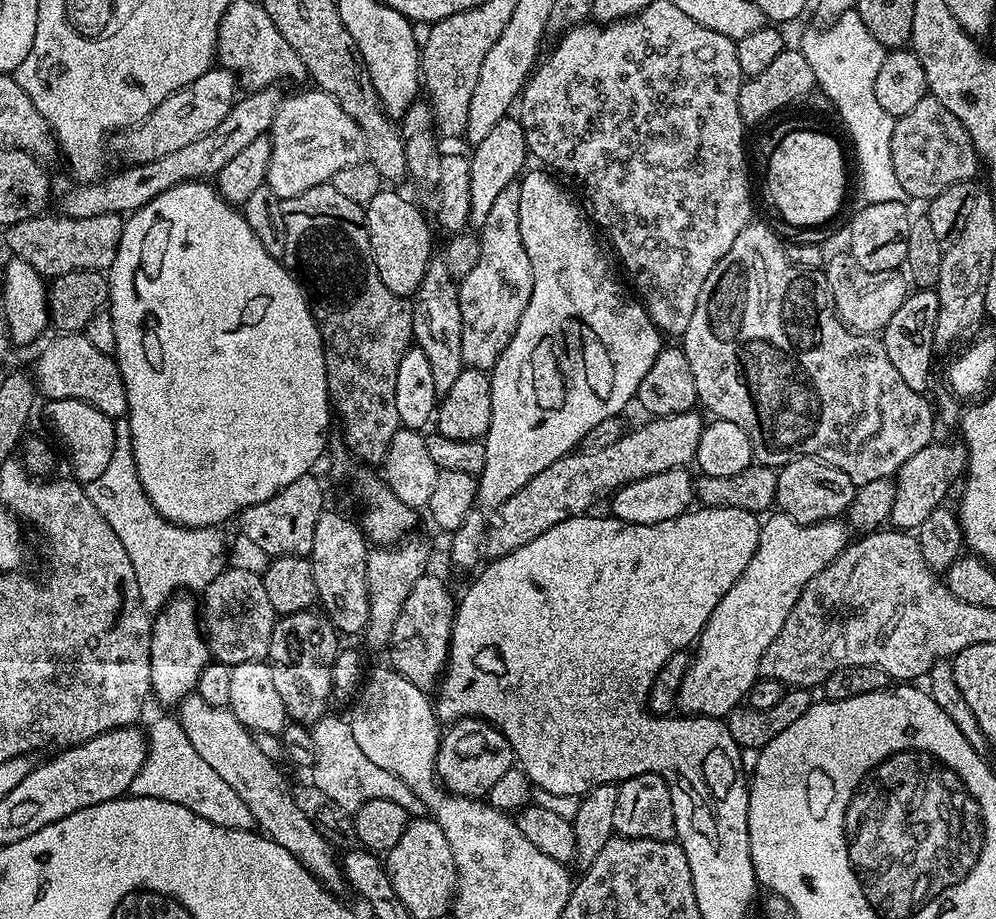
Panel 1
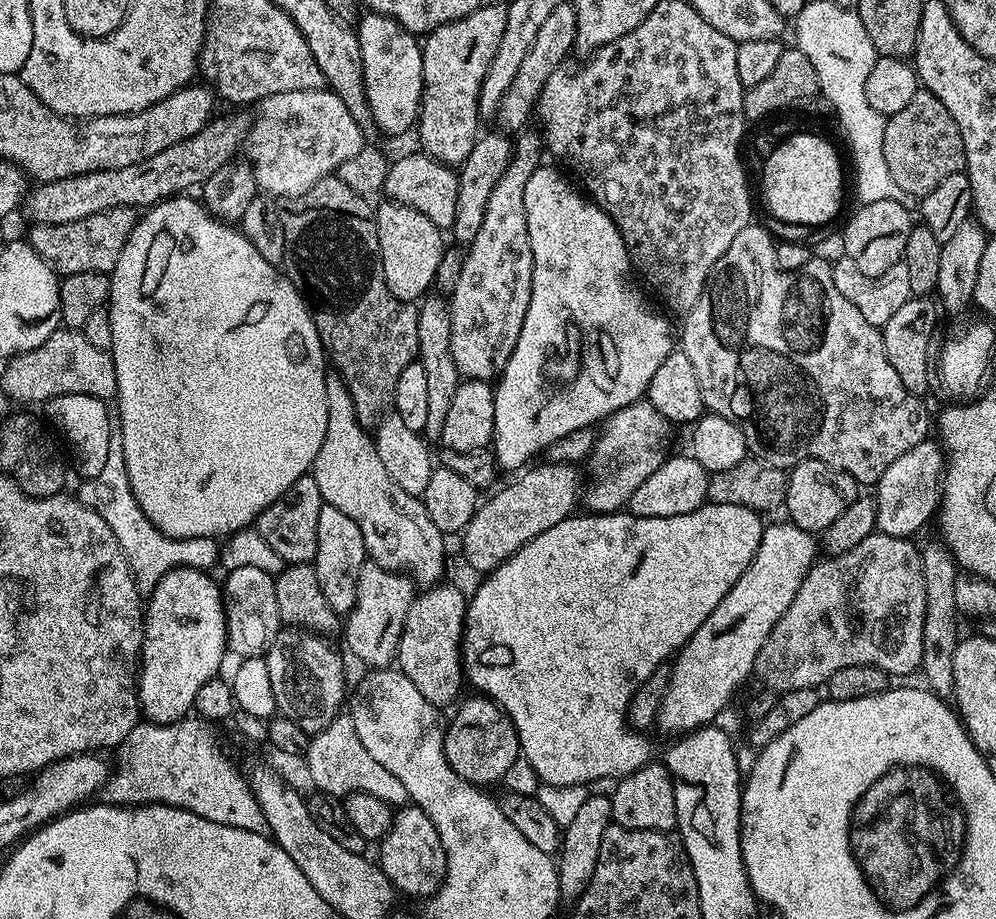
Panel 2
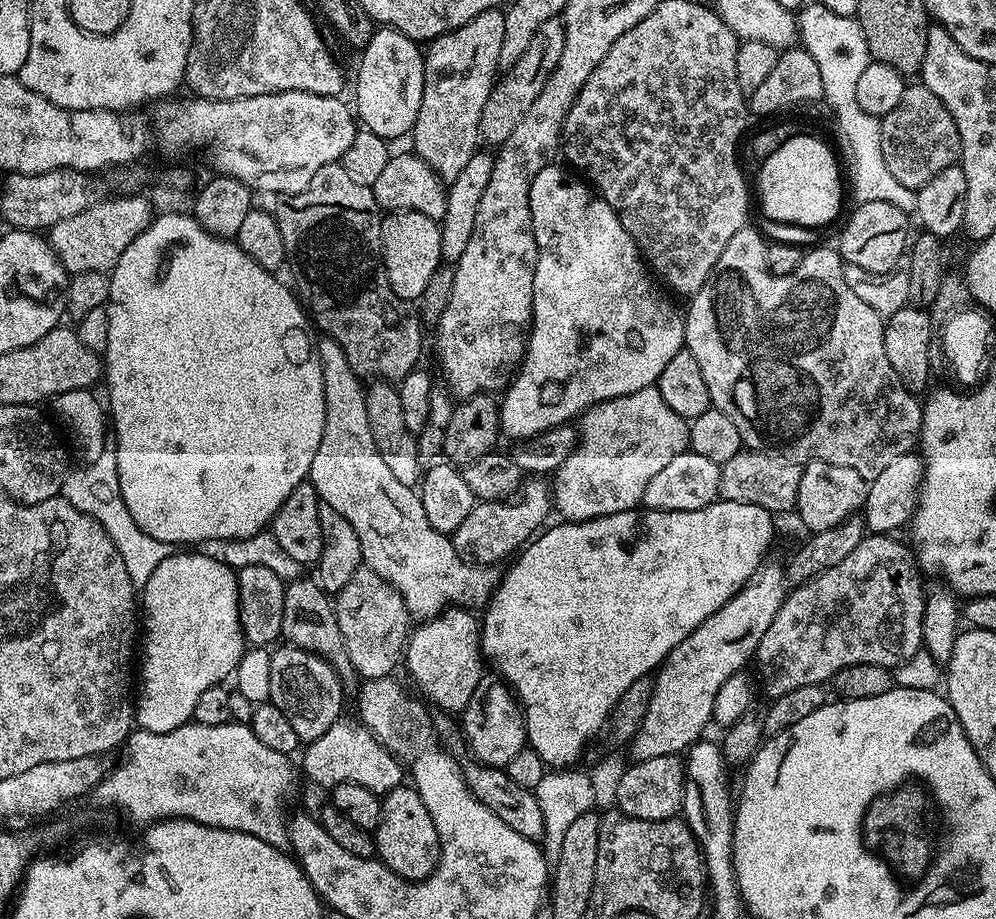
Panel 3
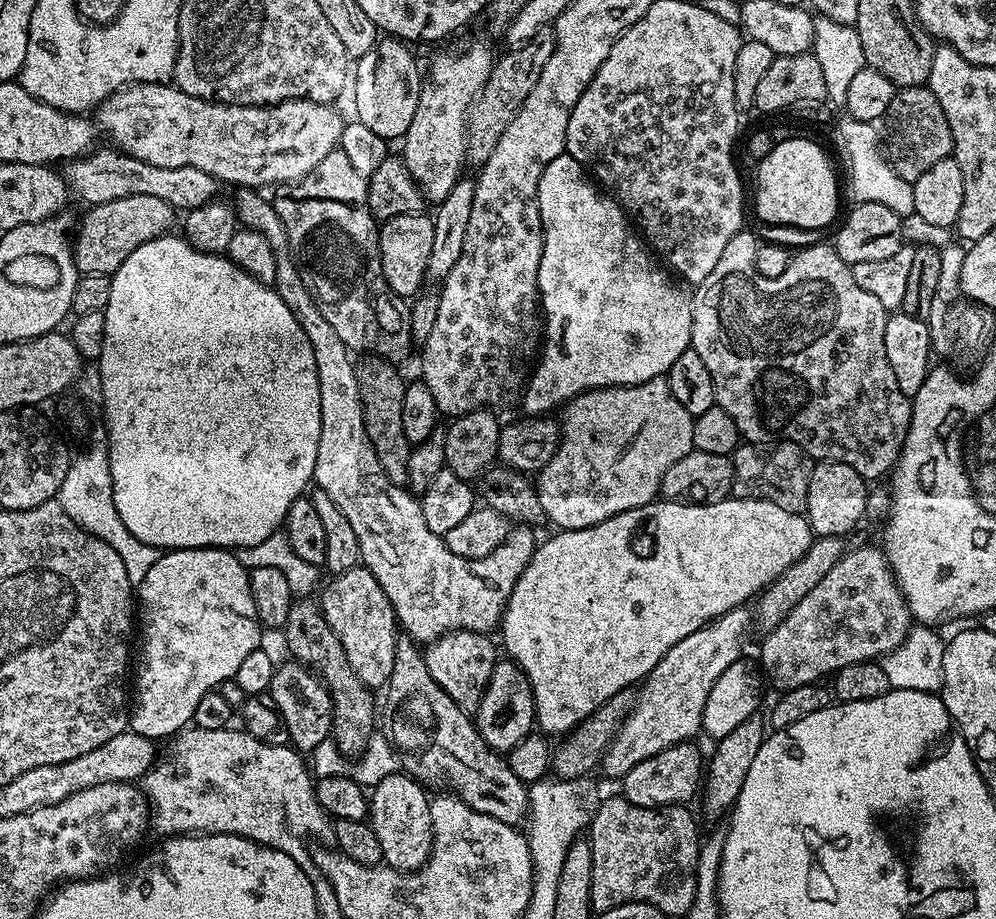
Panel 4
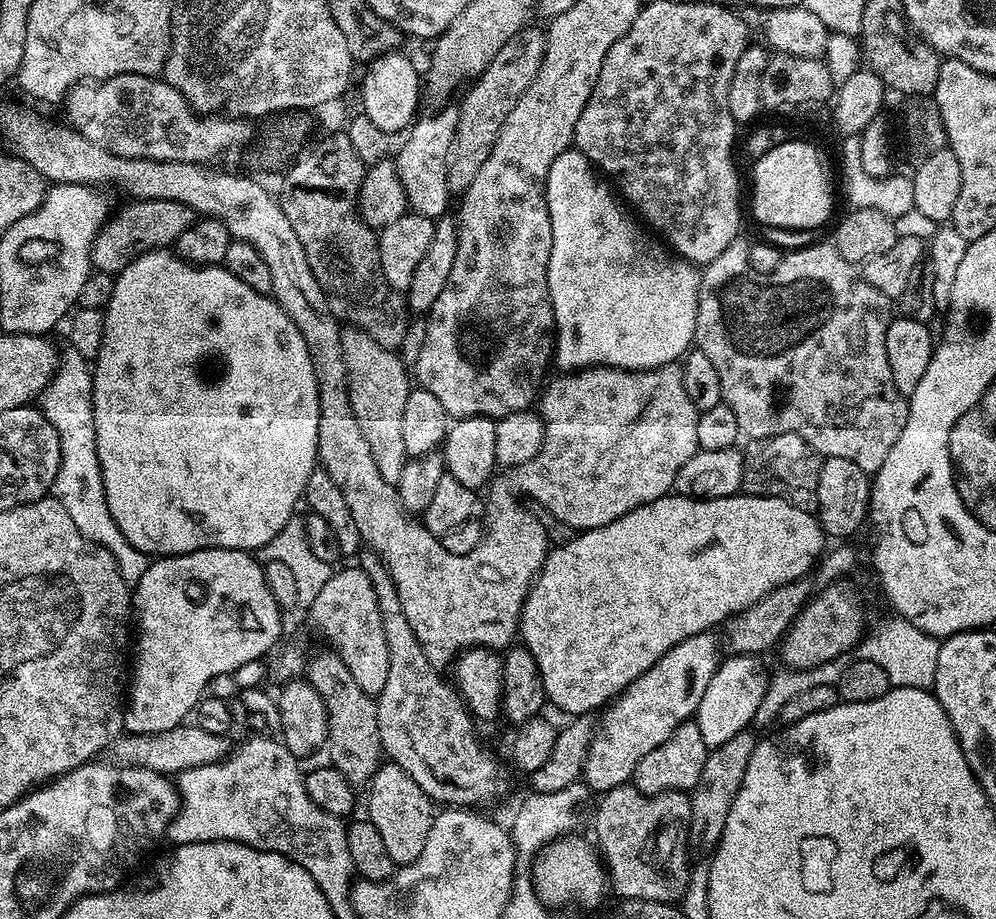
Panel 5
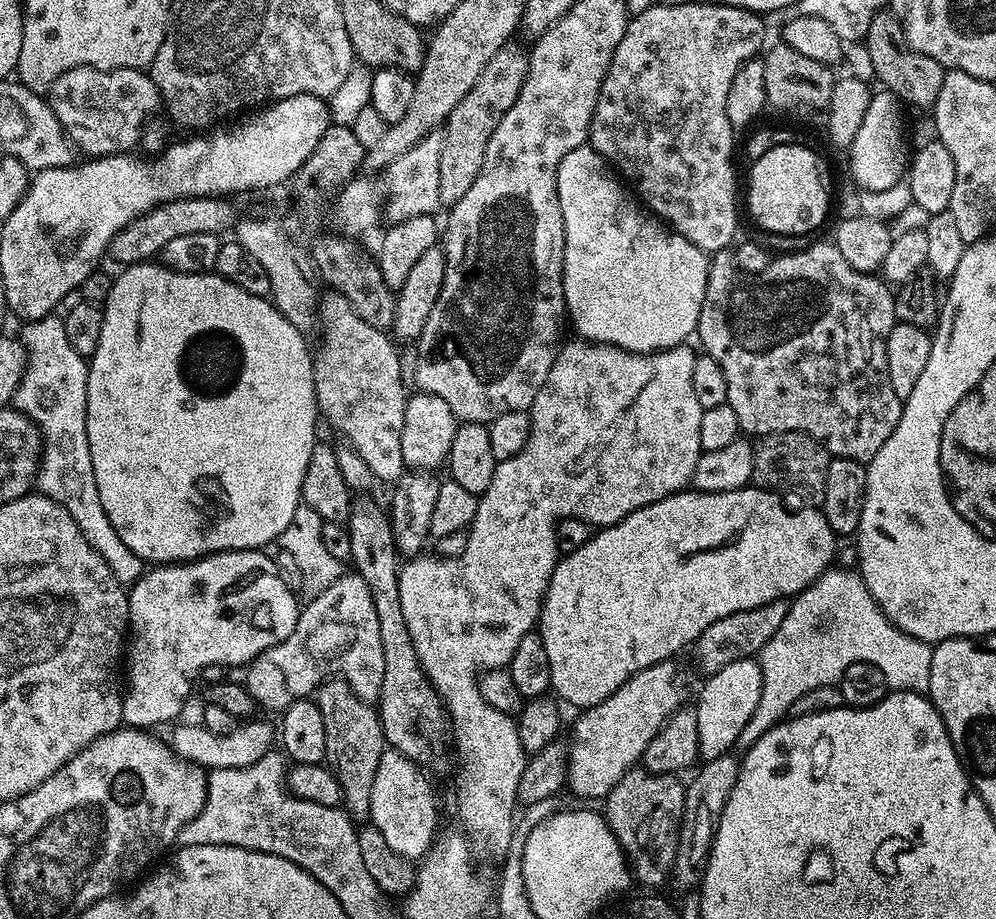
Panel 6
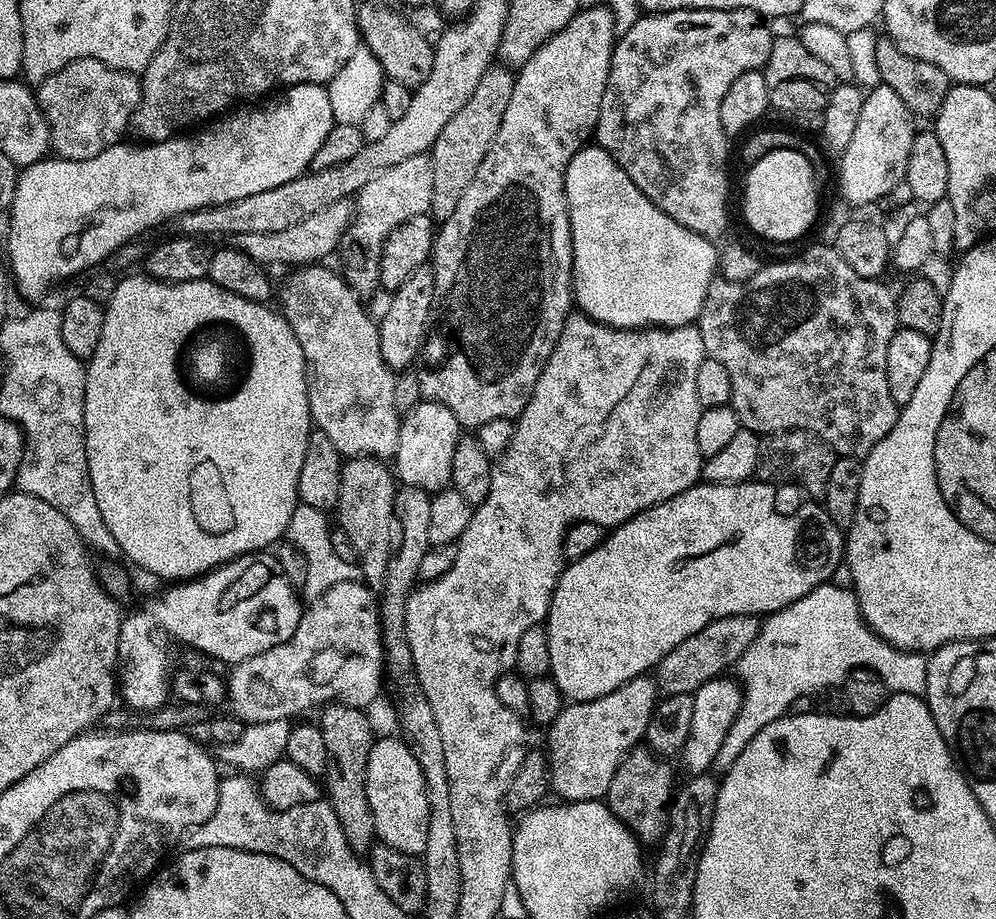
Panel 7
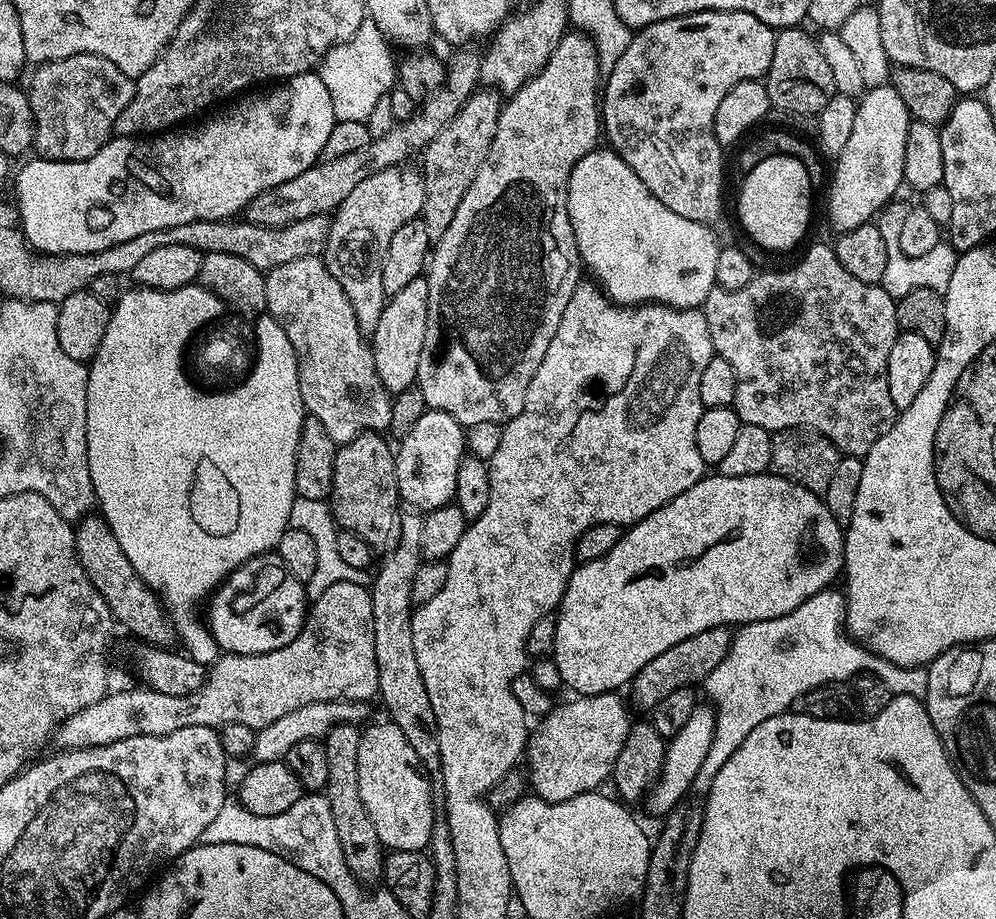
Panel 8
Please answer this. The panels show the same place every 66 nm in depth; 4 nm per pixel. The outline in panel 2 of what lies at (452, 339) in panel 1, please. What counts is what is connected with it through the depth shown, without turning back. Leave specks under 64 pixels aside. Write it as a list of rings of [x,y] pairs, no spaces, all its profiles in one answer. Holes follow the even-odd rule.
[[[435,294],[429,295],[419,305],[418,314],[418,362],[426,370],[426,383],[428,384],[429,411],[426,426],[422,433],[429,442],[439,441],[442,426],[446,423],[446,413],[450,411],[450,401],[458,390],[462,379],[458,366],[454,362],[454,354],[450,346],[450,318],[452,310],[447,299],[444,300]]]

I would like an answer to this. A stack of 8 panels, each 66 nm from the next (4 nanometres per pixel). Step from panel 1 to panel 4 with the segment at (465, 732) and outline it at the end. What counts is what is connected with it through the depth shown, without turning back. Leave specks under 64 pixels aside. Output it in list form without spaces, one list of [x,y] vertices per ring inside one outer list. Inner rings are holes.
[[[507,658],[497,659],[490,682],[482,694],[480,707],[474,713],[474,720],[486,746],[499,754],[509,753],[512,748],[518,746],[534,732],[536,724],[534,690],[530,686],[526,674],[514,661]]]

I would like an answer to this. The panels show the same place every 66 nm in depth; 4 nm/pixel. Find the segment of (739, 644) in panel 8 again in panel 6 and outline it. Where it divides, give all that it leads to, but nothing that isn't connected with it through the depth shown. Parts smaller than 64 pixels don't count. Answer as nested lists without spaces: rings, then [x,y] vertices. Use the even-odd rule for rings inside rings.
[[[833,566],[816,579],[806,590],[802,590],[788,605],[786,618],[782,618],[782,626],[766,646],[762,646],[758,663],[762,672],[761,694],[758,706],[754,706],[754,714],[750,714],[750,722],[738,734],[736,748],[747,750],[766,730],[770,730],[789,715],[790,709],[806,690],[818,690],[818,686],[839,685],[842,674],[846,674],[846,666],[854,666],[854,662],[866,662],[870,666],[878,666],[882,670],[882,678],[886,678],[889,689],[897,692],[927,693],[930,686],[930,658],[933,645],[925,640],[906,634],[898,626],[894,626],[886,618],[884,611],[874,602],[870,590],[866,590],[866,582],[859,571],[847,572],[844,568]]]

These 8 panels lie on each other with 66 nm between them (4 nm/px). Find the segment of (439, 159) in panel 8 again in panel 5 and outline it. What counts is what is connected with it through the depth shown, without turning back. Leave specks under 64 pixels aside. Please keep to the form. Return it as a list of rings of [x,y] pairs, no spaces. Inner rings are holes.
[[[525,26],[486,66],[482,75],[471,81],[464,101],[458,104],[460,113],[456,123],[456,133],[452,143],[452,155],[448,157],[448,191],[452,194],[462,194],[474,182],[478,170],[490,158],[490,150],[518,98],[530,90],[530,82],[538,74],[538,66],[542,66],[542,58],[546,50],[546,36],[533,26]]]

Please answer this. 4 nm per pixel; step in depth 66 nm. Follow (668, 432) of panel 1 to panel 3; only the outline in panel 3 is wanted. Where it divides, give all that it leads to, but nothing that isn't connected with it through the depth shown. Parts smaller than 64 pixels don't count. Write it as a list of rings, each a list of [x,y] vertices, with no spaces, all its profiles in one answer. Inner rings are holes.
[[[528,478],[523,481],[515,498],[477,502],[470,514],[466,514],[458,530],[450,533],[450,539],[462,562],[496,566],[499,560],[507,561],[515,557],[549,523],[548,515],[552,516],[553,512],[554,492],[549,481],[544,478]]]

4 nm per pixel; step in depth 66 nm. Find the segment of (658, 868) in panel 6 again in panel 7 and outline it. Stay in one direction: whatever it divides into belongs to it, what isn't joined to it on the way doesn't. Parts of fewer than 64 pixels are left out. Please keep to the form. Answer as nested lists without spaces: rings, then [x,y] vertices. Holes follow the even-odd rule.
[[[637,746],[626,753],[618,766],[618,770],[614,770],[614,778],[610,778],[610,786],[606,797],[607,806],[644,846],[648,846],[648,844],[652,844],[652,846],[659,845],[664,838],[664,831],[668,829],[668,809],[674,795],[672,768],[668,764],[671,763],[651,752],[647,746]]]

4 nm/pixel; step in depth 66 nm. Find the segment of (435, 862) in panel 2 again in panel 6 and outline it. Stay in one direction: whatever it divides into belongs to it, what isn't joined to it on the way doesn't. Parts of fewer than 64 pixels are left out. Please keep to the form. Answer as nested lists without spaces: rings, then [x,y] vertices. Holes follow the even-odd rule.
[[[386,750],[378,762],[378,770],[374,774],[374,786],[370,794],[371,827],[382,830],[382,838],[399,856],[404,856],[409,862],[419,861],[427,856],[429,848],[437,839],[436,832],[436,796],[432,793],[432,784],[420,773],[421,765],[400,752]]]

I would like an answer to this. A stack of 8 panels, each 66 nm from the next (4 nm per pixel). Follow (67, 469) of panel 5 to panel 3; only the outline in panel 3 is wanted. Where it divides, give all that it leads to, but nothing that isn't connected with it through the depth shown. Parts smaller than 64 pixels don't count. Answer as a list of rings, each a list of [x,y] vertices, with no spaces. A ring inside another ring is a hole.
[[[108,482],[108,484],[72,483],[65,483],[62,493],[64,499],[70,502],[70,506],[82,510],[82,514],[94,518],[98,526],[102,526],[102,530],[110,534],[110,542],[114,542],[118,554],[122,554],[122,562],[126,562],[126,574],[130,574],[133,588],[144,589],[146,582],[150,582],[150,574],[154,574],[154,569],[162,562],[162,558],[170,554],[169,545],[158,542],[158,538],[150,538],[150,534],[146,534],[140,529],[138,522],[130,518],[130,510],[126,510],[126,502],[122,502],[122,490],[115,482]]]

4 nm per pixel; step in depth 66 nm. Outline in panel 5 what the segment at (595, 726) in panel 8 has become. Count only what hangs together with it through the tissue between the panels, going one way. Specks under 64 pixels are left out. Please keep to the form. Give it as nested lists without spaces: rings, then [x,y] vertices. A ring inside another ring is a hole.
[[[715,631],[694,634],[662,652],[650,670],[630,682],[630,686],[623,688],[620,695],[603,709],[604,717],[599,717],[596,735],[586,754],[583,783],[596,794],[629,783],[634,766],[638,766],[650,750],[662,746],[682,722],[695,717],[698,702],[702,702],[702,694],[706,694],[706,686],[710,686],[710,678],[714,678],[721,659],[722,644]]]

